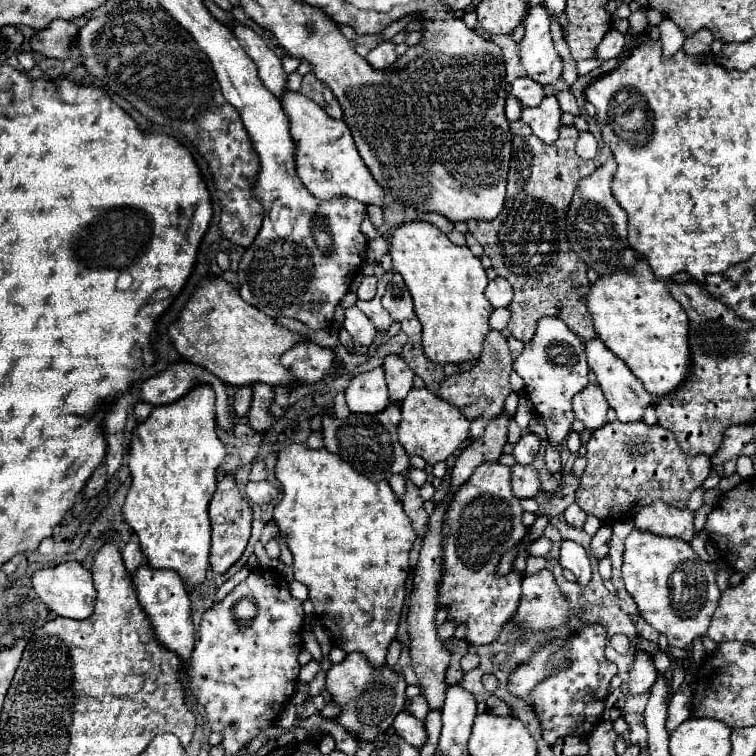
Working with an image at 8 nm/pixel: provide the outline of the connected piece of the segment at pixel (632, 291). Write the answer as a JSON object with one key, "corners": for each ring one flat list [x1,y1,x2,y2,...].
{"corners":[[640,260,626,272,600,276,590,286,586,306,598,338,626,362,652,398,670,396,686,384,692,372,688,316,674,302,666,284,654,276,646,260]]}

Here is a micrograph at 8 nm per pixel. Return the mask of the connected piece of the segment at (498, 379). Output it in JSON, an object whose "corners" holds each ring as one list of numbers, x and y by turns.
{"corners":[[492,330,488,332,484,340,482,354,476,360,476,364,466,372,456,372,456,374,446,376,440,384,438,394,470,420,472,418,498,418,504,410,504,400,512,392,510,382,508,382,510,372,512,372,512,358,510,358,506,338,500,332]]}

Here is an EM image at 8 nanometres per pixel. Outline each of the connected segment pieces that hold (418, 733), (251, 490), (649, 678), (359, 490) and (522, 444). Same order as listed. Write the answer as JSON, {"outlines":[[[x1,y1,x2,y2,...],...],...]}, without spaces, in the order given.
{"outlines":[[[402,710,396,718,394,718,394,730,396,734,400,734,402,738,406,738,408,744,414,746,422,746,422,742,426,742,426,726,422,720,414,718,414,716,406,710]],[[248,482,244,492,246,492,246,498,254,504,268,504,278,496,278,490,268,482]],[[636,652,634,654,634,666,630,670,630,682,628,682,628,692,632,696,638,696,638,694,644,694,650,690,650,686,654,684,654,666,652,666,652,660,650,660,650,654,648,652]],[[292,442,278,452,274,474,282,486,274,520,294,556,294,578,308,586,318,620,330,630,334,644,344,652,362,652,370,666,386,666,386,650,396,636,406,598,408,554,416,540,402,502,394,496,388,482,368,480,326,448,310,450,306,444]],[[526,432,526,434,516,442,512,456,516,458,516,462,518,462,518,464,528,466,528,464,532,464,532,460,536,458,538,450,540,450,540,440,536,438,536,434]]]}

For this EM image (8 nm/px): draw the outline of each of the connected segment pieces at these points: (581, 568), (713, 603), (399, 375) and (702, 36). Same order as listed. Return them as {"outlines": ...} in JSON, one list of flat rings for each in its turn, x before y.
{"outlines":[[[562,540,562,548,560,548,560,564,562,568,570,570,576,578,578,584,588,584,590,580,590,560,586,550,574,542,574,540]],[[634,530,624,546,622,580,636,600,640,616,676,648,686,648,694,638,704,636,722,596,710,566,680,538,664,538]],[[388,354,388,356,384,358,382,368,384,368,384,372,386,372,386,382,388,382,388,390,390,390,390,400,392,400,392,402,402,402,402,398,406,398,408,390,412,388,414,372,412,372,410,366,404,362,404,358,398,356,398,354]],[[700,28,690,38,686,38,684,50,688,50,688,54,692,54,692,56,700,56,704,52,710,52,712,40,714,40,714,36,706,28]]]}

